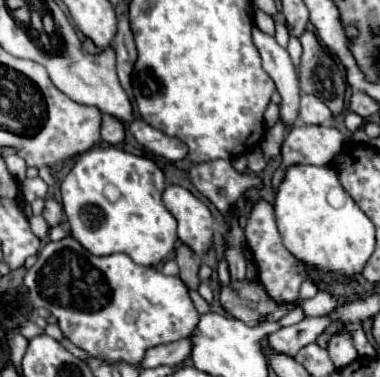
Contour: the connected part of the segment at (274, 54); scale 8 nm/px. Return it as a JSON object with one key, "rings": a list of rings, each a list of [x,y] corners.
{"rings":[[[253,26],[253,44],[263,60],[263,68],[273,78],[279,94],[281,94],[281,120],[287,126],[293,126],[297,120],[297,106],[299,106],[299,84],[295,68],[289,60],[289,54],[285,48],[281,48],[273,36],[261,32],[257,26]]]}

